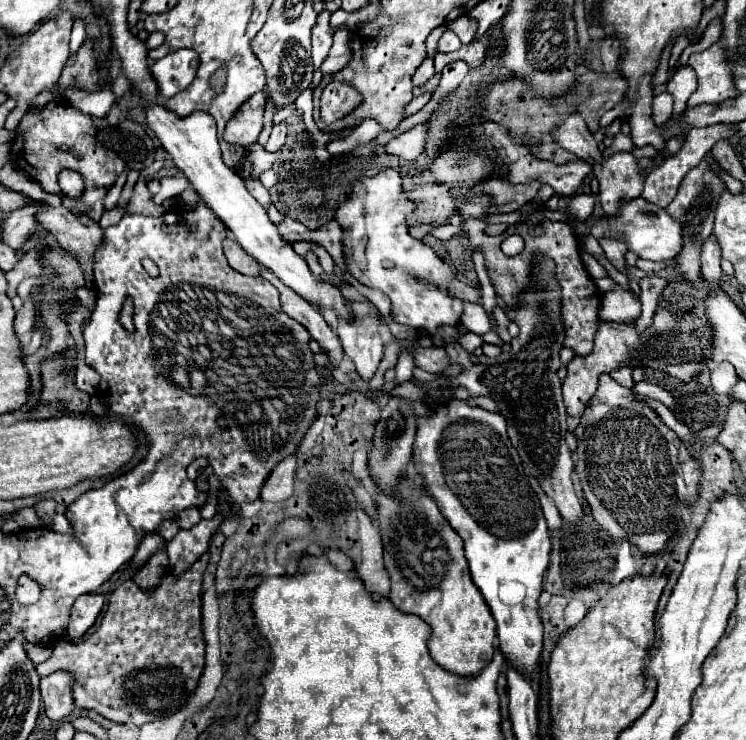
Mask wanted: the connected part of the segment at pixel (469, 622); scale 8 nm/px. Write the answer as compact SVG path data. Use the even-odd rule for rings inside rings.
M401 480L401 490L397 500L377 494L375 502L379 506L379 534L383 538L383 548L385 548L385 566L391 578L391 592L389 592L391 602L407 614L417 614L433 628L433 636L429 640L429 652L441 668L457 676L477 676L493 658L495 620L489 606L481 598L481 592L471 580L461 538L441 518L437 504L429 498L423 486L409 486L405 484L405 480Z

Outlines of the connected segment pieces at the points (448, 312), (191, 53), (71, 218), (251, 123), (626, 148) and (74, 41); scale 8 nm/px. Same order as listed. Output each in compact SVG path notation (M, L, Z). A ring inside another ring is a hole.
M383 168L375 176L351 184L349 198L335 208L335 220L343 228L347 270L359 284L389 296L389 316L393 322L425 330L433 336L441 326L459 324L463 300L449 294L451 282L457 280L455 270L445 264L429 244L411 238L405 216L411 216L415 208L401 184L401 174L395 168ZM349 248L363 248L363 256L349 254Z
M177 50L157 60L149 70L157 80L159 94L163 96L163 100L169 100L193 82L197 68L199 54L195 50Z
M41 202L37 208L37 222L43 226L61 248L77 254L81 268L85 270L85 282L91 290L93 284L93 250L101 244L103 230L89 216L73 214L65 206L51 206Z
M257 92L231 118L223 138L231 144L241 144L245 148L257 142L257 136L263 128L263 110L265 110L265 96L263 92Z
M619 132L619 134L613 138L613 144L603 150L603 158L609 158L609 156L613 156L613 154L617 154L617 152L633 152L633 148L635 148L633 138L631 138L629 134Z
M75 20L73 24L73 34L71 34L71 56L77 54L81 44L85 42L85 24L81 20Z

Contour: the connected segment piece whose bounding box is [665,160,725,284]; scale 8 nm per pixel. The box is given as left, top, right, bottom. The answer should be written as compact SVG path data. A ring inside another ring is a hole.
M701 160L699 166L695 166L693 170L687 172L687 176L683 178L675 198L671 200L671 204L665 208L665 212L681 222L681 230L683 230L683 248L681 252L675 256L675 268L679 272L679 276L691 284L701 282L701 248L703 242L709 238L711 230L713 230L713 206L717 202L717 194L721 194L721 190L725 188L723 180L711 170L707 160Z

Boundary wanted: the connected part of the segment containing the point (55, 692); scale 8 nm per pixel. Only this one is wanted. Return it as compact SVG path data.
M57 670L41 678L41 698L45 714L59 722L73 712L73 684L75 676L67 670Z

